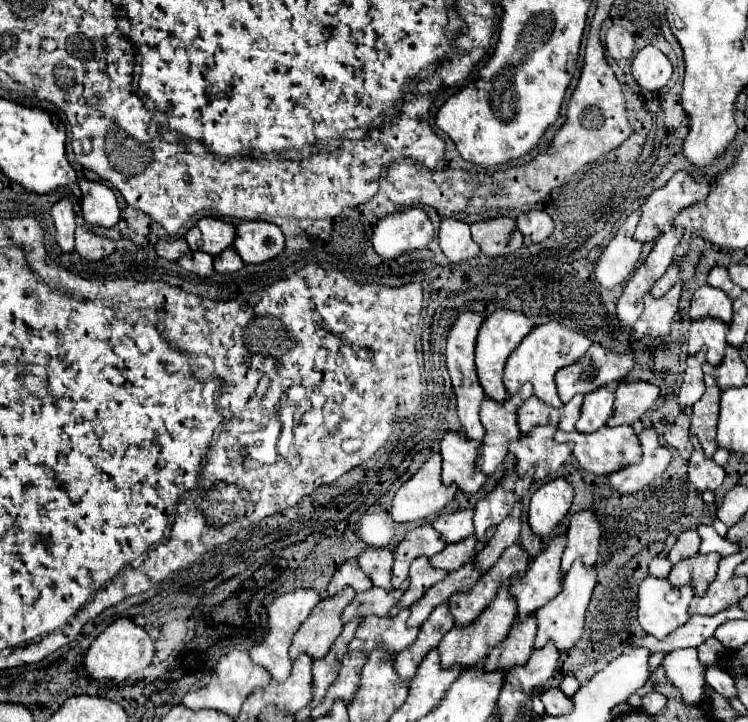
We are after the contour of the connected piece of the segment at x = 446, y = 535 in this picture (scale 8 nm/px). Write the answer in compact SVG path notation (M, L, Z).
M465 508L459 512L445 512L431 524L445 542L453 544L473 534L473 510Z

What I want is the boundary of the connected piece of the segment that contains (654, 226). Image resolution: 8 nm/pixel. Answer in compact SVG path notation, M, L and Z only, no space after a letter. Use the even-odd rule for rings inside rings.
M679 170L673 174L673 178L659 190L655 190L647 200L645 204L641 206L641 220L637 224L637 230L635 230L635 238L639 242L649 242L649 240L655 240L657 236L661 236L663 232L667 232L673 224L673 218L687 206L703 200L707 194L709 194L709 188L711 188L711 178L705 176L701 180L697 180L693 174L689 174L687 170Z

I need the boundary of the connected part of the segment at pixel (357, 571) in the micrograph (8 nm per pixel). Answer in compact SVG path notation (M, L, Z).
M357 558L343 562L335 570L335 574L333 574L331 582L329 582L327 592L333 596L333 594L337 594L339 590L343 590L347 586L351 586L357 592L365 592L365 590L369 590L373 586L371 580L369 580L369 576L365 576L365 572L361 572L361 568L357 564Z

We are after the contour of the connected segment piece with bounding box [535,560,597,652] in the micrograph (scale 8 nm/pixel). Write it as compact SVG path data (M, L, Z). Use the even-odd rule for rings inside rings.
M575 560L571 570L565 574L563 590L553 600L549 600L549 604L541 606L535 612L537 622L539 622L539 630L537 630L537 638L535 638L535 648L543 648L549 640L555 642L559 652L577 646L577 642L579 642L579 638L583 634L585 610L587 610L587 604L591 600L591 592L595 588L595 582L597 582L595 566L585 566L583 560Z

